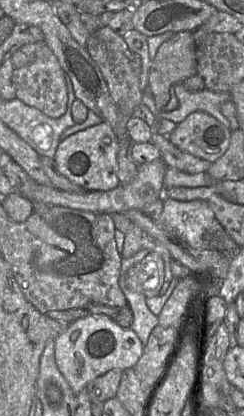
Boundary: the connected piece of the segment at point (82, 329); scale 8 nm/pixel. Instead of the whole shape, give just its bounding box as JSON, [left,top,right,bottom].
[54,314,144,393]

